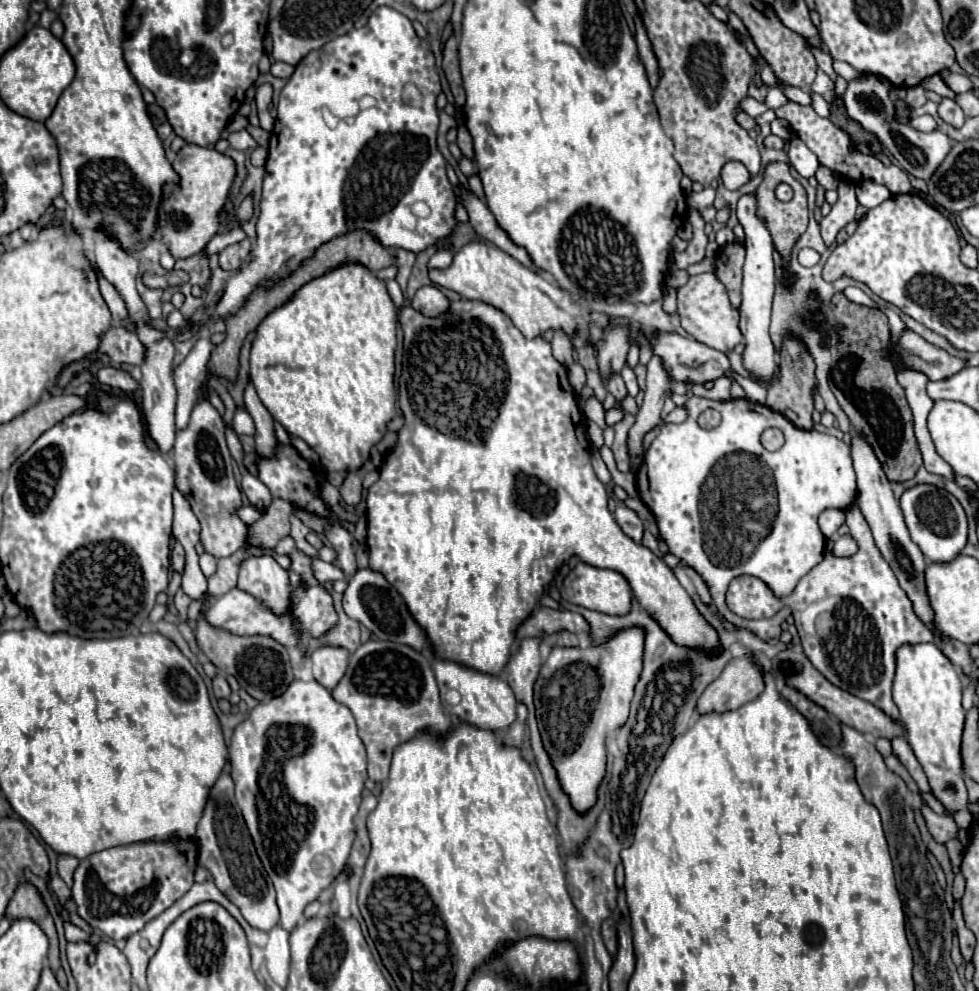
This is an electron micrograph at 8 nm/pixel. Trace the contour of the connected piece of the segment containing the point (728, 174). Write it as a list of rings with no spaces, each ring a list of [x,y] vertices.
[[[728,162],[722,168],[722,182],[728,190],[738,190],[740,186],[744,186],[750,180],[750,172],[746,170],[744,164],[740,162]]]

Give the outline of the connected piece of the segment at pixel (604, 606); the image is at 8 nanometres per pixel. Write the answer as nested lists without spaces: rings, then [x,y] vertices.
[[[578,562],[570,574],[564,578],[562,588],[560,588],[560,596],[566,602],[590,608],[590,610],[600,610],[606,614],[624,614],[624,610],[628,610],[630,602],[632,602],[632,592],[628,590],[628,582],[622,574],[614,572],[614,570],[600,570],[596,566]]]

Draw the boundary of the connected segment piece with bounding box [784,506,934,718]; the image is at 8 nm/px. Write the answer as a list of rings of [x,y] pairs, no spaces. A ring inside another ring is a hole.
[[[858,506],[846,510],[846,524],[860,550],[850,558],[826,554],[824,560],[798,582],[794,594],[784,598],[784,602],[792,608],[804,654],[812,666],[816,666],[816,670],[834,686],[880,706],[880,710],[888,710],[888,714],[896,718],[898,708],[892,700],[892,680],[896,668],[894,654],[902,644],[932,642],[934,634],[916,618],[912,602],[876,548],[870,526]],[[824,600],[830,600],[830,610],[820,606],[822,612],[818,608],[814,624],[804,626],[806,610]]]

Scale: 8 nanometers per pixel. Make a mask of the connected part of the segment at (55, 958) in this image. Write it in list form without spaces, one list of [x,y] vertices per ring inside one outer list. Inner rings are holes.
[[[24,882],[16,888],[8,910],[6,910],[8,918],[32,918],[36,922],[40,922],[42,930],[48,934],[50,938],[50,952],[48,952],[48,960],[52,970],[60,968],[60,950],[58,950],[58,934],[54,928],[54,918],[48,912],[40,892],[36,890],[36,886],[32,886],[30,882]]]

